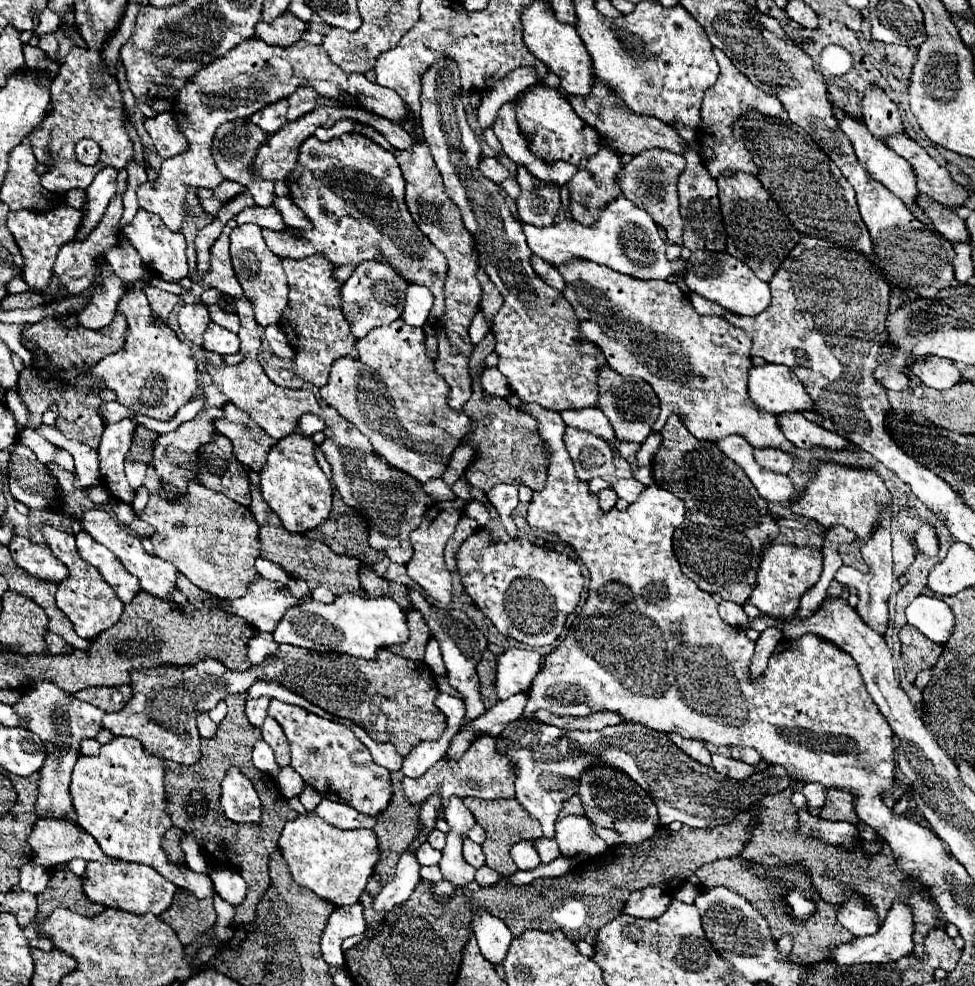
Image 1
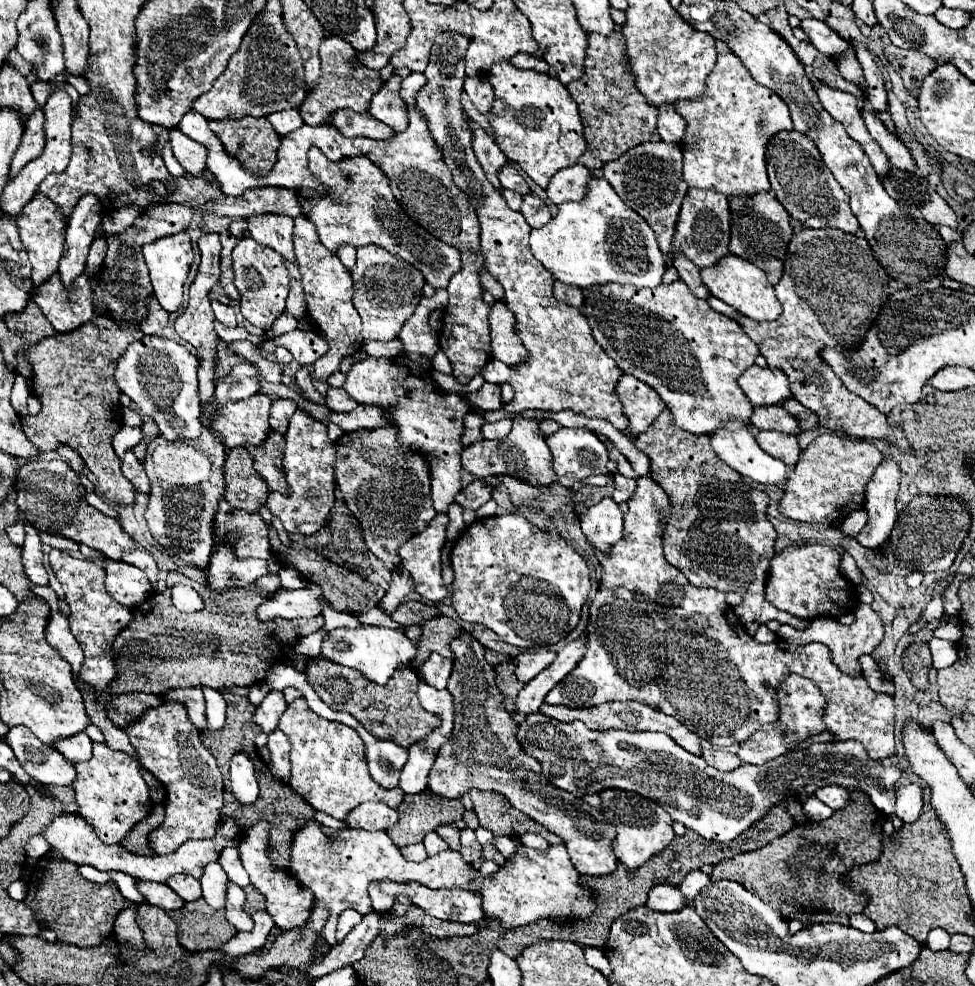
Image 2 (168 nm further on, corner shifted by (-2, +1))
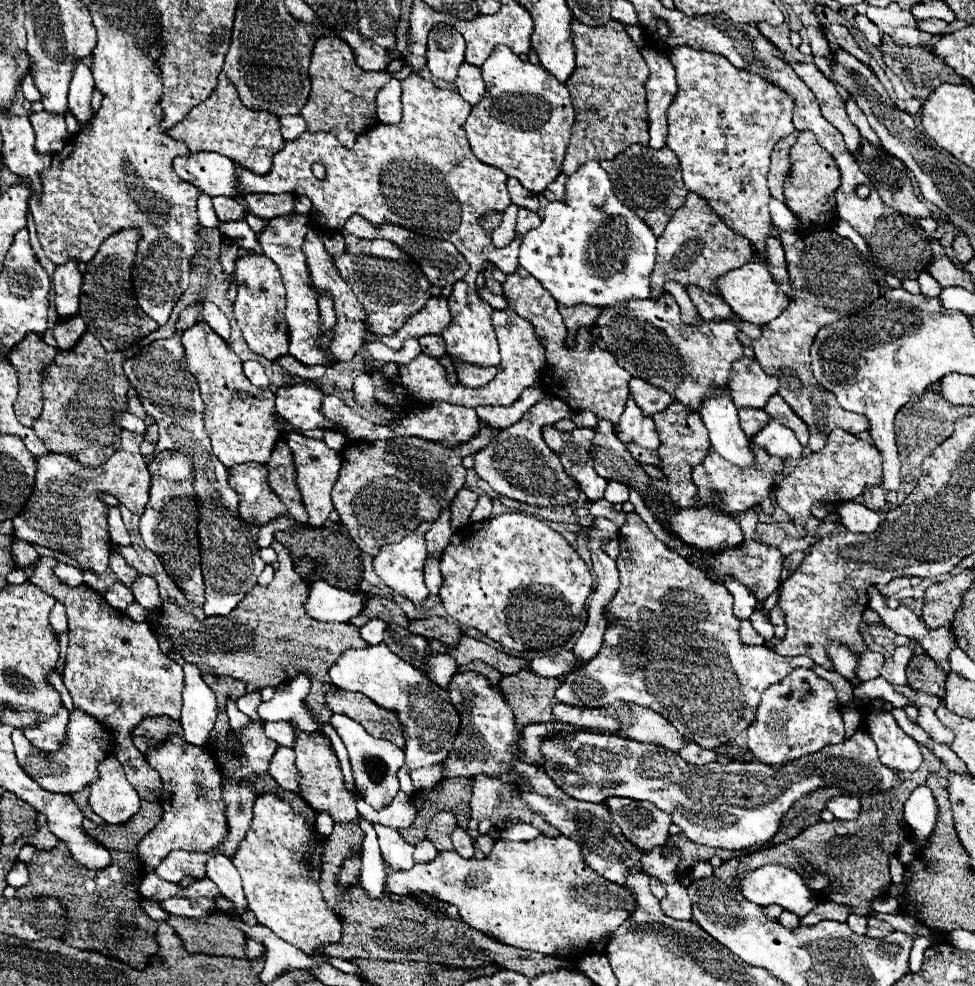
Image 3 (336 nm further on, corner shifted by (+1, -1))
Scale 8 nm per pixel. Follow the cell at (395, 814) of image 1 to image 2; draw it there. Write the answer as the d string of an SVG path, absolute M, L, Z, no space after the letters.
M424 790L420 794L406 794L396 812L400 818L386 830L386 834L398 848L404 848L422 842L428 832L436 830L436 826L462 820L464 806L462 800L440 798Z

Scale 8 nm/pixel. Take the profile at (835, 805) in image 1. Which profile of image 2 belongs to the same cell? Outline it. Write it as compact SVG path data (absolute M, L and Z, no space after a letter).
M854 790L850 792L848 806L836 810L828 820L810 822L808 826L794 826L788 834L776 838L768 846L738 854L736 858L718 862L710 874L712 880L736 880L748 892L758 896L768 906L776 908L786 920L798 920L804 928L812 924L838 922L848 926L848 916L852 912L862 912L866 906L866 896L854 894L838 878L850 870L854 864L866 864L880 856L882 852L882 832L886 816L878 812L870 798Z

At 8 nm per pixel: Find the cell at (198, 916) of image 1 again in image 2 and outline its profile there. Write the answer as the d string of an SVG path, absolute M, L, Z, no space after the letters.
M204 898L186 902L180 910L168 912L178 924L178 942L188 952L216 950L236 934L236 928L226 920L224 910L214 910Z

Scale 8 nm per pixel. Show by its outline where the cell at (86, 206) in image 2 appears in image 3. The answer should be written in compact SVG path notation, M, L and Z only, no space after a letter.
M69 260L67 264L55 268L53 290L59 320L75 316L79 312L79 290L81 290L81 272L77 270L77 262Z

